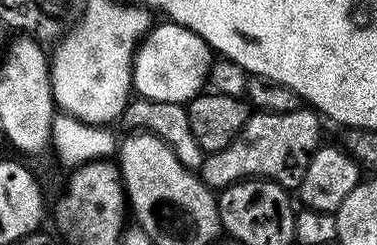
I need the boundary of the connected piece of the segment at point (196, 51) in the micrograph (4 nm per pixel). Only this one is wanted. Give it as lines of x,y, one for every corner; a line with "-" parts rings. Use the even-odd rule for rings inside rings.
156,23
139,41
131,67
131,82
142,99
186,105
204,91
213,63
213,49
193,30
180,24
162,23

